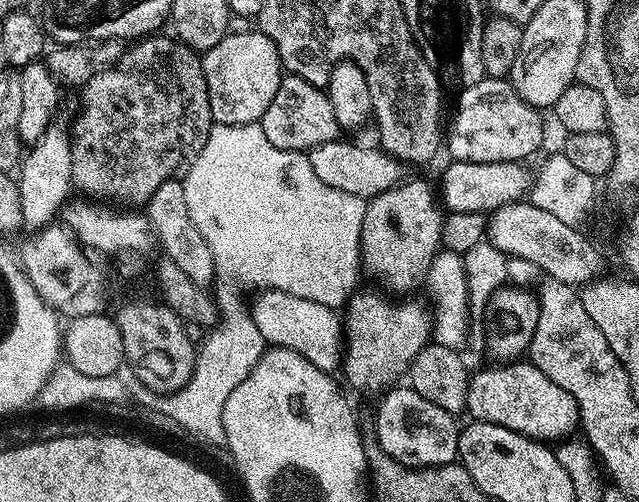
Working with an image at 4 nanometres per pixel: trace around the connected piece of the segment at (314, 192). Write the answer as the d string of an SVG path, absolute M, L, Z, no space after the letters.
M215 123L211 132L208 134L207 142L202 148L202 152L192 162L191 168L185 171L183 177L184 193L186 199L186 208L188 208L191 223L194 228L201 233L207 247L210 248L213 262L213 273L218 284L218 292L214 298L218 303L220 317L226 316L232 318L232 322L244 322L244 330L252 322L249 314L249 307L240 303L240 298L236 295L236 285L256 286L257 291L263 290L281 290L298 298L312 300L317 304L325 305L332 311L339 311L347 303L357 289L356 272L360 270L360 237L362 236L362 220L368 207L365 199L354 196L350 192L342 192L338 188L330 188L314 176L314 168L310 168L310 160L307 153L298 150L288 150L275 148L266 140L265 133L259 123L250 125L222 125Z

